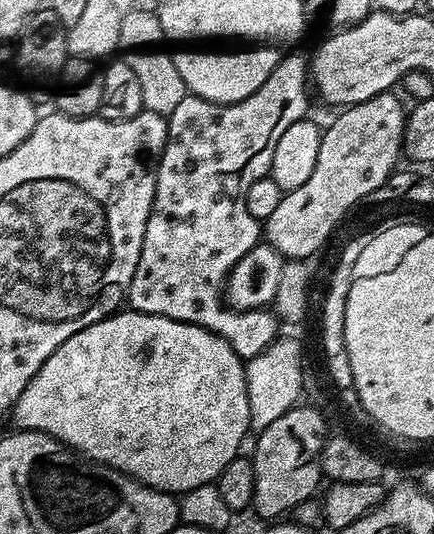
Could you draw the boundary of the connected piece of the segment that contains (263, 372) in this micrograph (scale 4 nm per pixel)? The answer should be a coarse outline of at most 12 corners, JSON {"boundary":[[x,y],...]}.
{"boundary":[[275,338],[245,364],[250,426],[303,398],[302,347]]}

